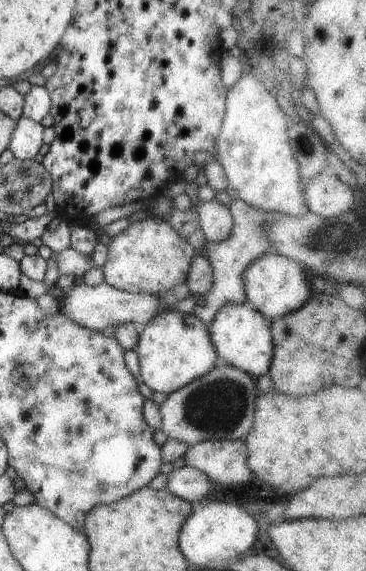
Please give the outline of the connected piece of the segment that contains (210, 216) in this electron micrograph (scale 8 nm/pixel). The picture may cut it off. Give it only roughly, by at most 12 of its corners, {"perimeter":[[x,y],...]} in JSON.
{"perimeter":[[215,198],[199,202],[197,213],[208,241],[225,241],[234,219]]}

